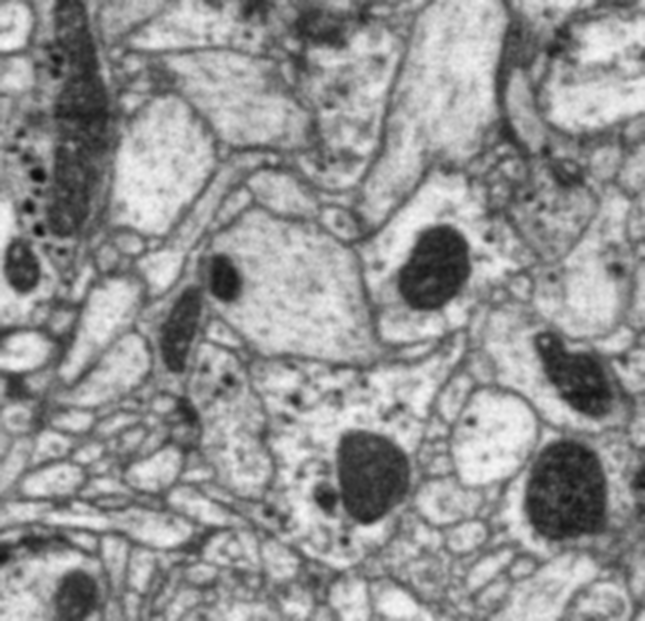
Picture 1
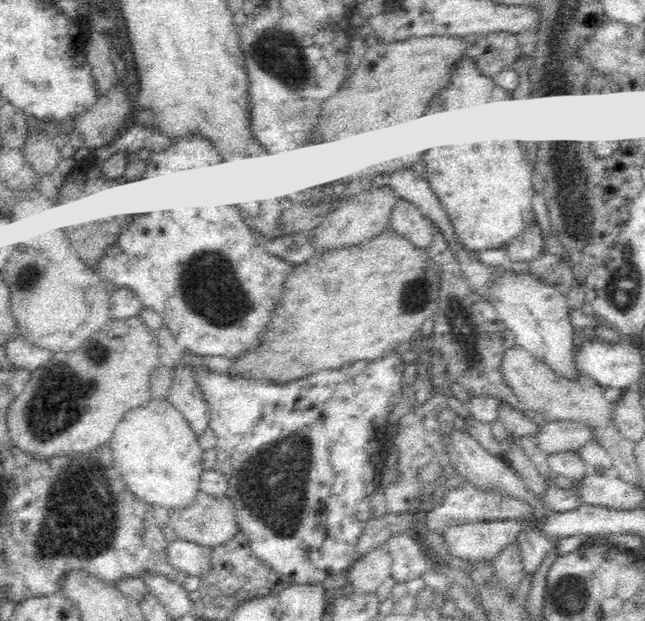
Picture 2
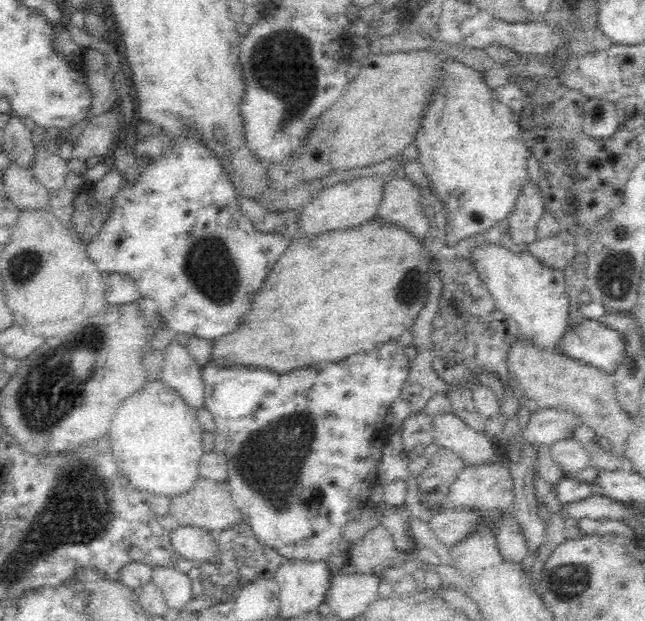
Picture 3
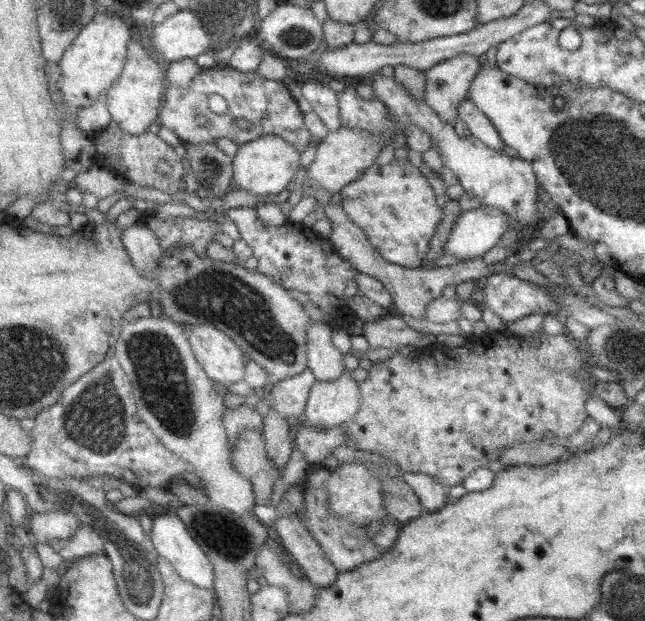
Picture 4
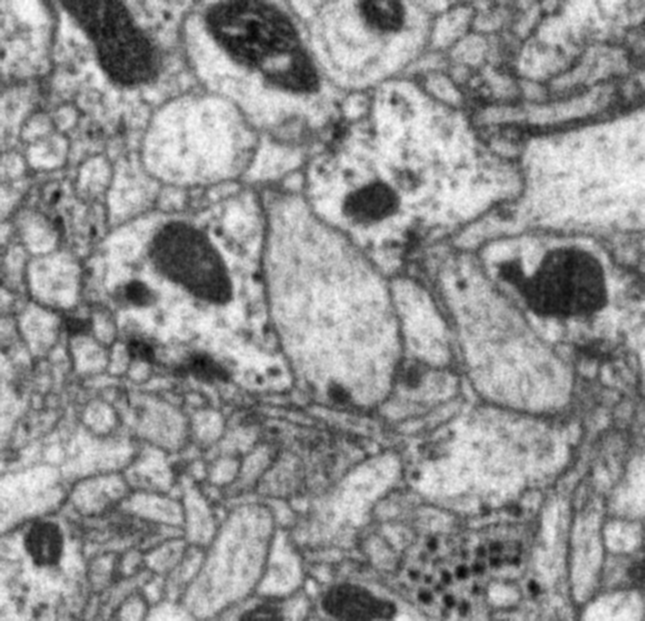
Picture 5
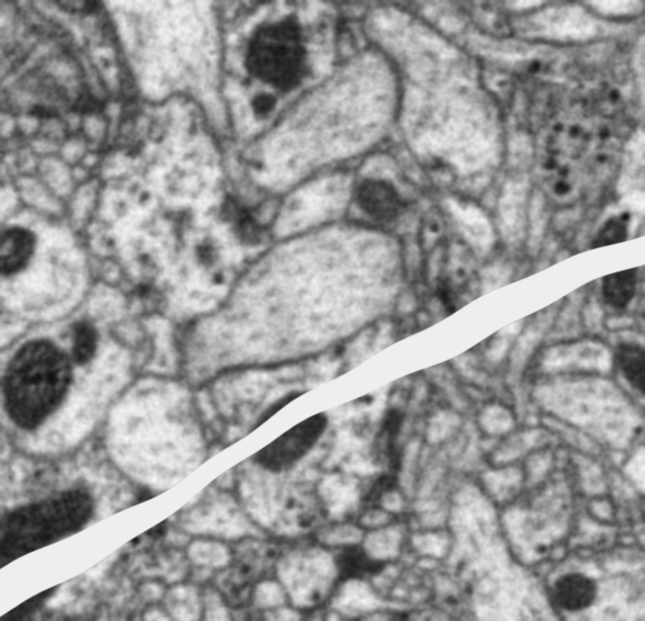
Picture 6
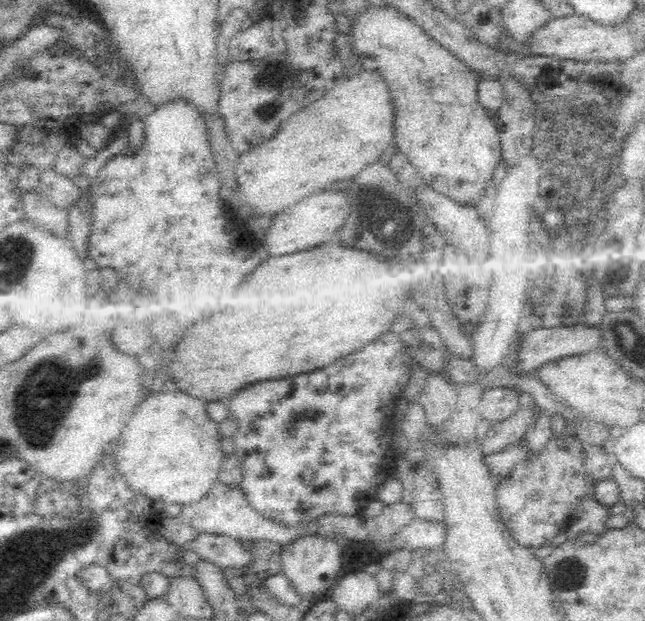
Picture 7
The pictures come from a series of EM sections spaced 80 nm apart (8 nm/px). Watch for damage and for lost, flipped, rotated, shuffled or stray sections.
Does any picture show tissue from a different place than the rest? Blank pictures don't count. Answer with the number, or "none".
4

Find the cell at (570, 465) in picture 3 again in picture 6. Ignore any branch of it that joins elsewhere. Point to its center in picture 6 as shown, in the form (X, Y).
(595, 484)

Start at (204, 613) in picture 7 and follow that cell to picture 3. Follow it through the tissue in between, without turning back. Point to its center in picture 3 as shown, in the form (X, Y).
(177, 588)

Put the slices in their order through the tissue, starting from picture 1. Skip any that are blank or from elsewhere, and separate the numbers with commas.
1, 2, 3, 5, 6, 7

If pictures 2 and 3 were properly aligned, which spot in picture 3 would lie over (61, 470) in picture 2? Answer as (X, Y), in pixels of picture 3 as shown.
(58, 455)

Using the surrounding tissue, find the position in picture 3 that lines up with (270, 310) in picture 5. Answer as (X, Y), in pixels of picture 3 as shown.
(324, 363)

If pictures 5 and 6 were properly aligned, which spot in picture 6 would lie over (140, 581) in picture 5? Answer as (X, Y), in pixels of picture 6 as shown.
(610, 499)

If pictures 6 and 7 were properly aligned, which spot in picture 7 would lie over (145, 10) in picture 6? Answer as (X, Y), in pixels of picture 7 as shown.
(144, 20)

